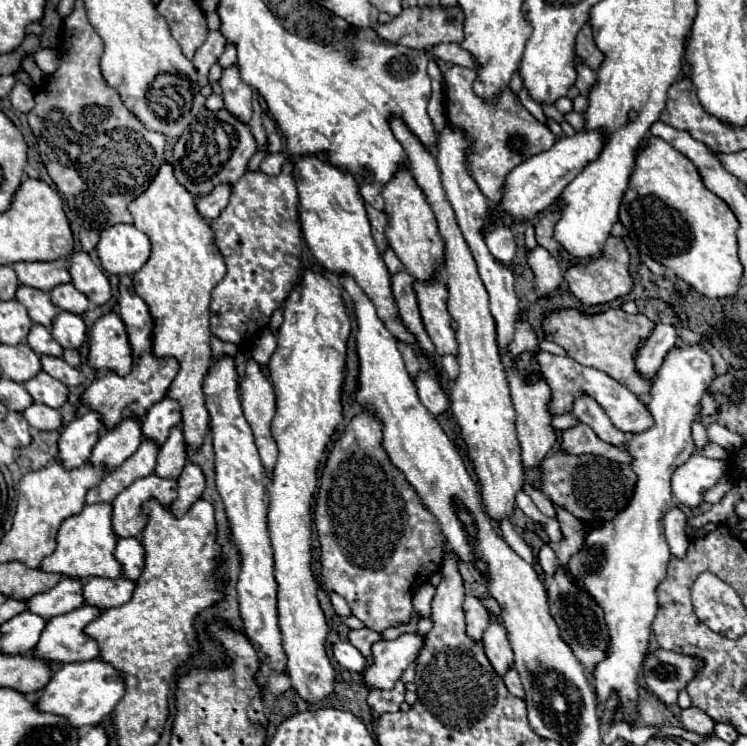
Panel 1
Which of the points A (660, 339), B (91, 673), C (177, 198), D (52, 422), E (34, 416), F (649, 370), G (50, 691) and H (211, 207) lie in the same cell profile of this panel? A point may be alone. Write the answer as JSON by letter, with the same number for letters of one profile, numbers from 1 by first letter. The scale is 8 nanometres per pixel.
{"A":1,"B":2,"C":3,"D":4,"E":4,"F":1,"G":2,"H":5}

